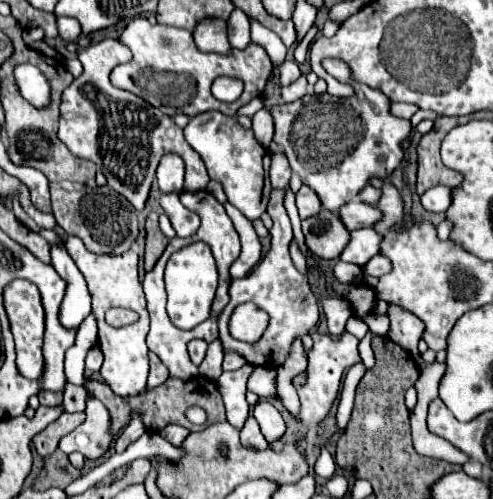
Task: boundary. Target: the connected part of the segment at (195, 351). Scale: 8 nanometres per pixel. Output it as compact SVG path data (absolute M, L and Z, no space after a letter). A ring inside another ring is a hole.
M197 339L197 341L189 341L187 351L189 351L189 355L191 355L191 361L193 361L195 365L199 365L199 363L203 361L203 357L205 357L207 343L205 343L205 341L201 341L201 339Z

